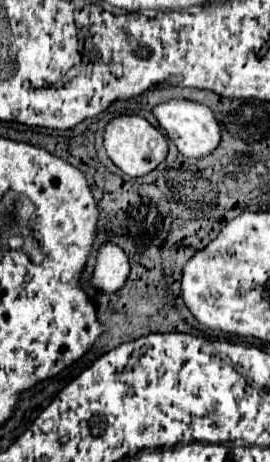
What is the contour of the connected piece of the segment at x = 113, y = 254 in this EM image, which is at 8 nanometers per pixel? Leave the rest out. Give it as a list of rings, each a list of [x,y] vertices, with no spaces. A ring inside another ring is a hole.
[[[102,243],[96,255],[96,267],[90,277],[90,285],[106,295],[120,291],[130,275],[130,263],[122,247],[114,243]]]

